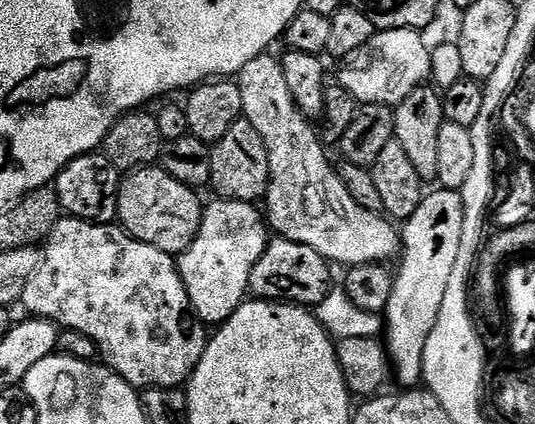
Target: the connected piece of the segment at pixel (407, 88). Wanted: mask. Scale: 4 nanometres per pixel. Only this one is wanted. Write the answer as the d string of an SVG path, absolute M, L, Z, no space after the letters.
M411 29L377 31L371 37L371 41L367 41L367 45L355 49L355 53L351 53L348 59L340 60L339 67L341 67L341 72L338 73L336 82L343 89L347 89L358 104L387 103L396 105L404 101L407 93L422 86L430 78L431 50L423 45L423 37L419 31Z

